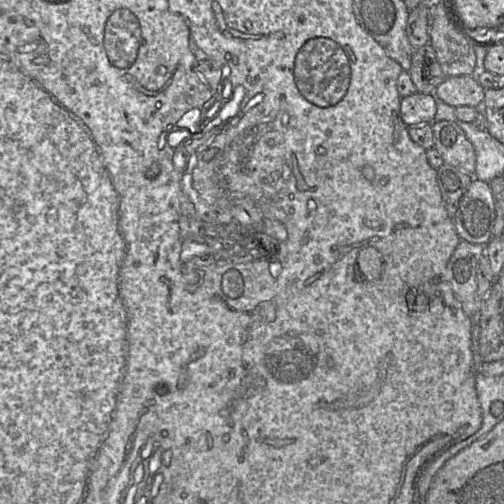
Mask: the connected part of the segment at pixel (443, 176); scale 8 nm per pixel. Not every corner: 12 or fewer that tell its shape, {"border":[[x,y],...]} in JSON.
{"border":[[444,163],[437,170],[443,205],[453,219],[474,178]]}

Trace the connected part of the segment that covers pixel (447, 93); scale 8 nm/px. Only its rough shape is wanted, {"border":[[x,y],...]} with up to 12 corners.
{"border":[[471,75],[444,77],[435,93],[452,107],[482,107]]}

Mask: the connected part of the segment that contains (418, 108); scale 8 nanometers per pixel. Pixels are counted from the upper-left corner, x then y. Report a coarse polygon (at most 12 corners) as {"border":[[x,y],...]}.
{"border":[[431,94],[402,97],[401,117],[410,126],[431,124],[437,112]]}

